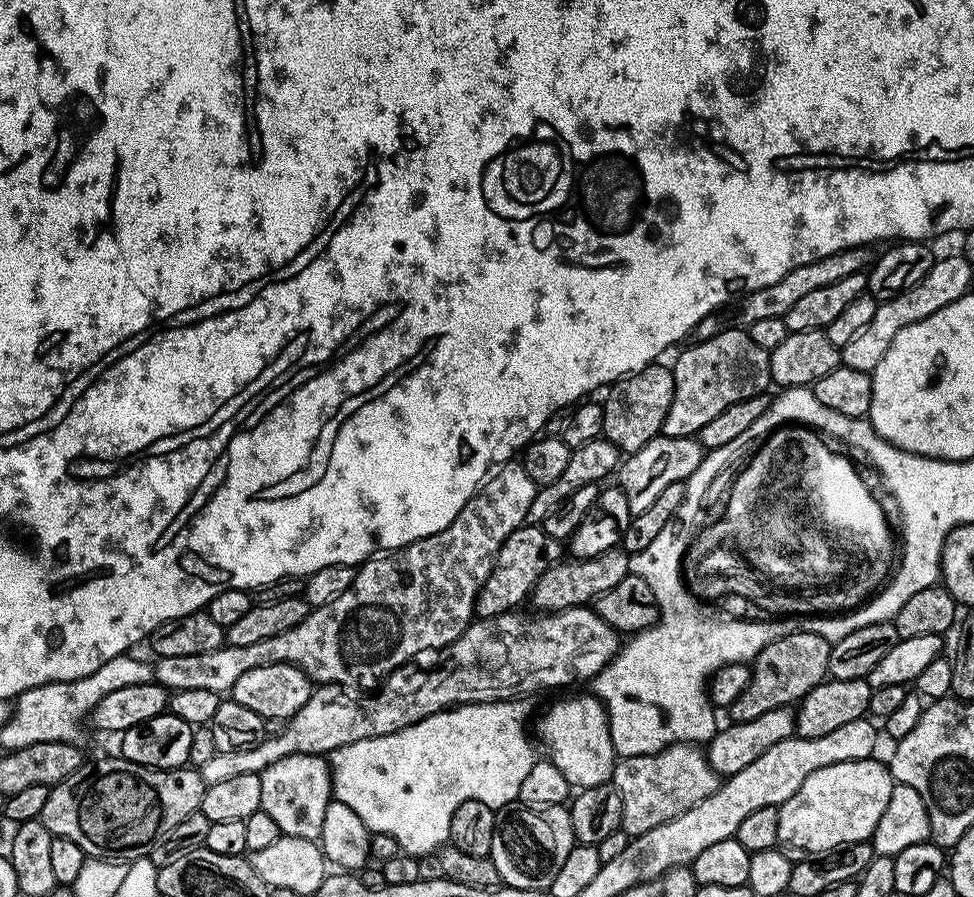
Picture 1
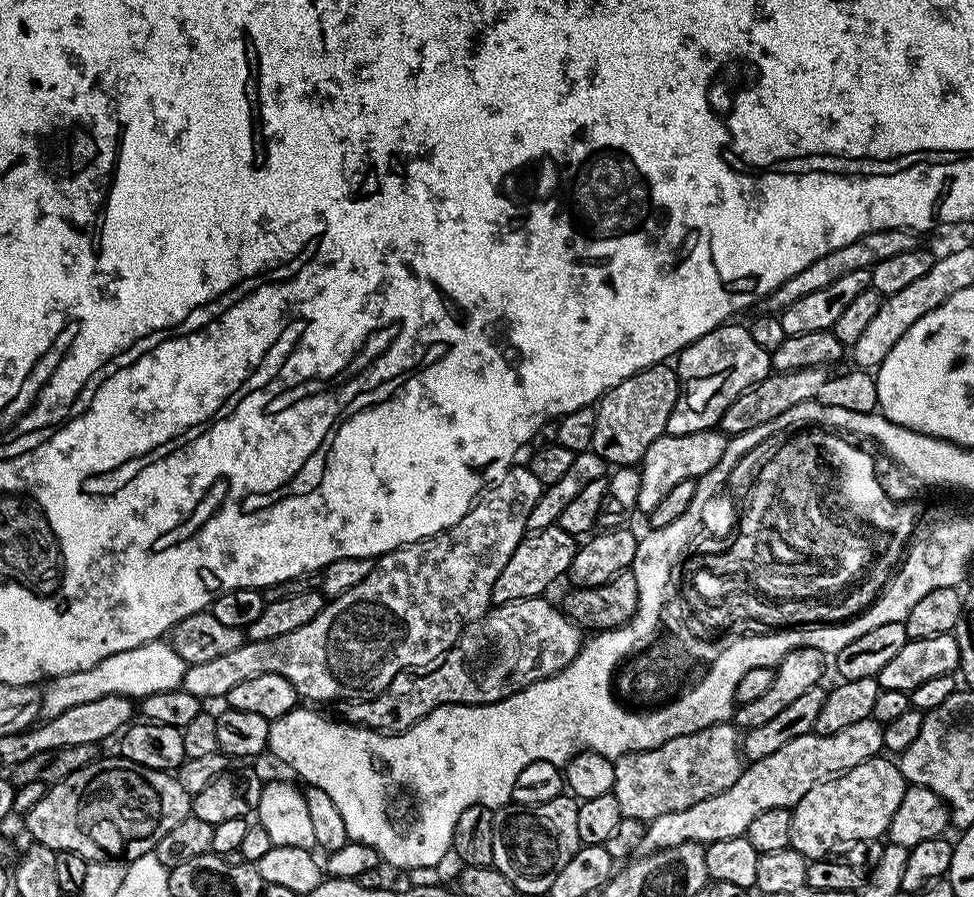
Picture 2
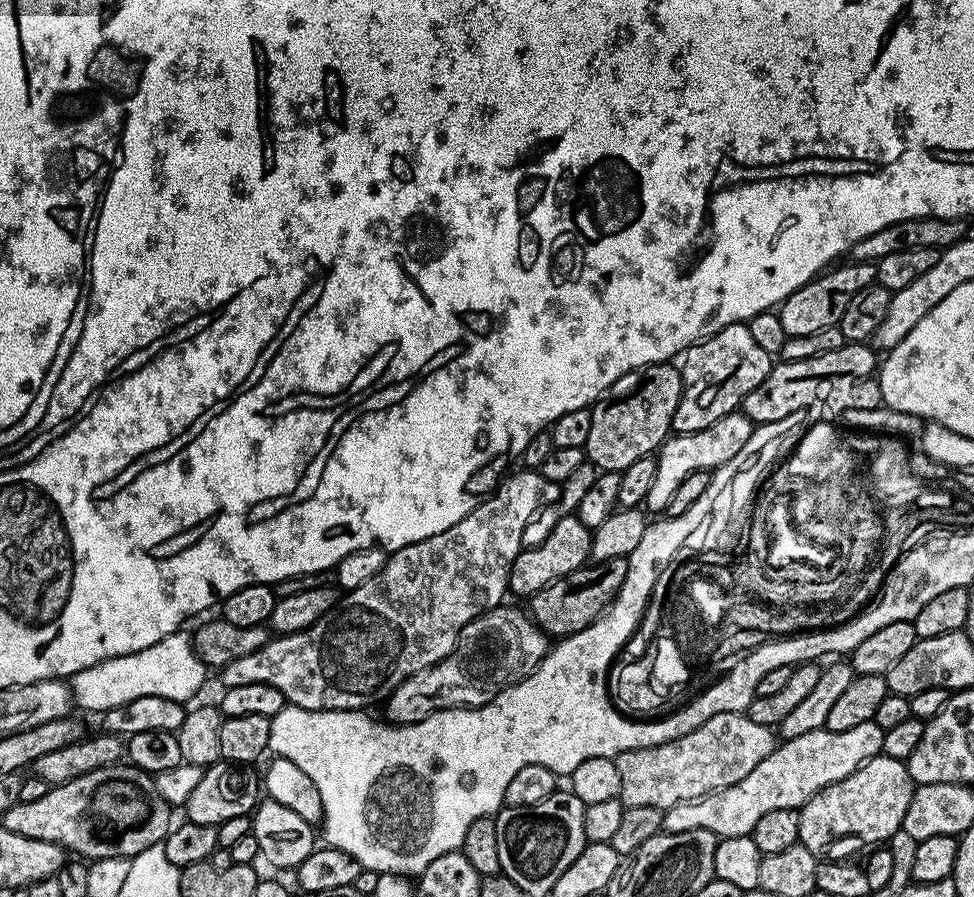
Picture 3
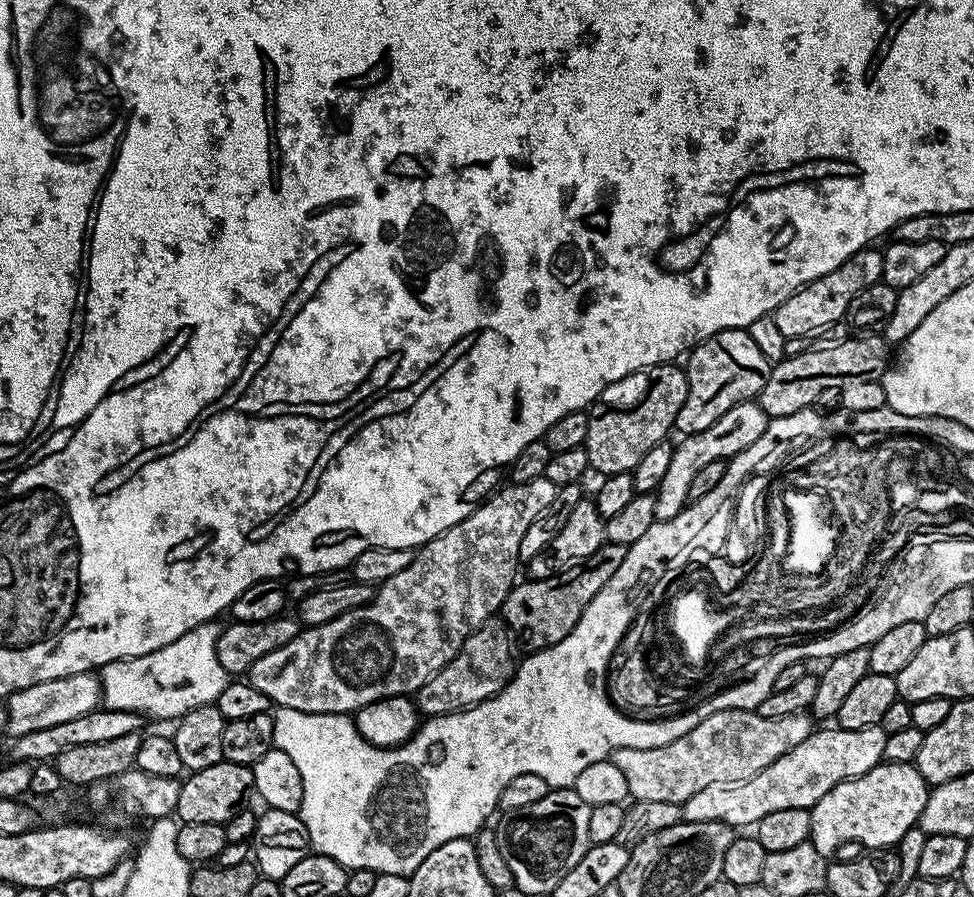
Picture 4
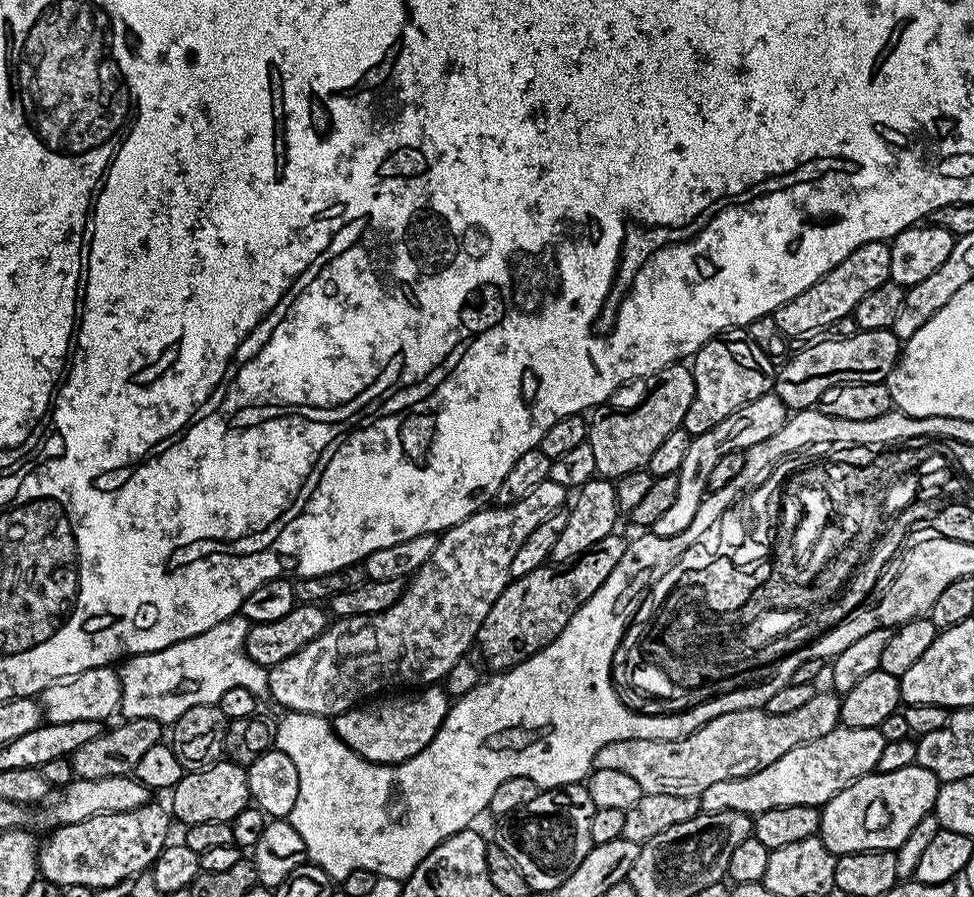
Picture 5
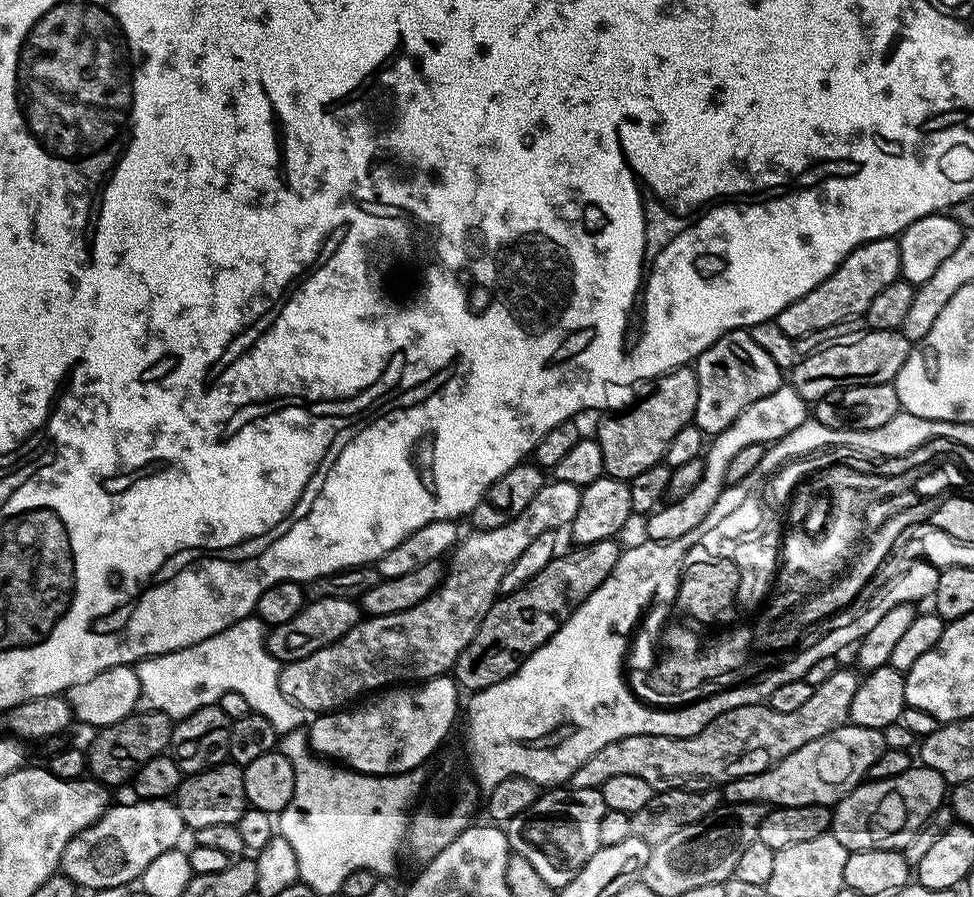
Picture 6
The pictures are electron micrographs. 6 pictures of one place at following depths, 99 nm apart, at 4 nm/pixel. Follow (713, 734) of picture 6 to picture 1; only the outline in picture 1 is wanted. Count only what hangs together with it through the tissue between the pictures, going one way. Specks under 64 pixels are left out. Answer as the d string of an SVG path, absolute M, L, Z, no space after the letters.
M671 744L654 754L638 754L617 759L611 783L622 798L621 829L629 836L641 836L678 814L686 814L698 802L710 798L719 790L721 777L710 766L705 749L695 744Z

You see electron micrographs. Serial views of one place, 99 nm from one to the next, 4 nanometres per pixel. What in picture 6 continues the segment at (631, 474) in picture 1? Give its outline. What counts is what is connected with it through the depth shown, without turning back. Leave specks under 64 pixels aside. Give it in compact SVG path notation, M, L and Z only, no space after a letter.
M788 382L781 383L780 388L774 390L774 394L766 394L762 398L758 398L758 402L746 406L746 410L742 410L742 414L738 414L738 418L734 418L734 422L730 422L730 426L726 426L726 430L711 437L702 456L704 461L702 478L698 478L694 490L690 490L690 494L686 494L686 498L665 503L647 517L647 539L663 542L682 538L682 534L696 532L707 521L710 510L714 510L714 502L721 500L724 495L726 469L730 466L731 460L745 446L754 446L755 444L772 446L782 438L789 436L795 428L802 426L804 420L809 419L808 408L810 408L809 401L802 399L798 390Z

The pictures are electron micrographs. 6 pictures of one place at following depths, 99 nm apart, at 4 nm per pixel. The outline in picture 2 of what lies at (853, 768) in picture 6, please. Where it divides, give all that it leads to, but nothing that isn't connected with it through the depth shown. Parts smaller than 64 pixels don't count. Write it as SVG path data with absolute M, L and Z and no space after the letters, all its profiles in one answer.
M873 719L854 722L854 726L838 730L838 734L809 734L794 738L794 742L786 742L782 750L774 750L774 754L766 758L751 761L741 772L738 782L722 790L722 794L694 802L694 806L686 806L686 810L674 810L674 814L662 814L662 818L647 821L639 851L644 854L657 852L670 846L682 846L682 842L707 846L722 838L743 836L750 821L762 814L762 810L793 809L802 794L815 784L831 780L833 776L839 776L883 752L884 725Z

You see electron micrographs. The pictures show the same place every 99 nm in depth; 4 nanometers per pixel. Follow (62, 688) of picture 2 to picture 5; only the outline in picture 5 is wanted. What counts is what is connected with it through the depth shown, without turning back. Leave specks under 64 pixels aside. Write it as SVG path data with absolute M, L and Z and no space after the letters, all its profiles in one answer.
M237 614L174 646L127 657L118 668L122 686L119 715L124 720L154 718L162 726L171 726L190 706L217 703L222 686L233 683L232 655L243 653L249 627L250 621Z

